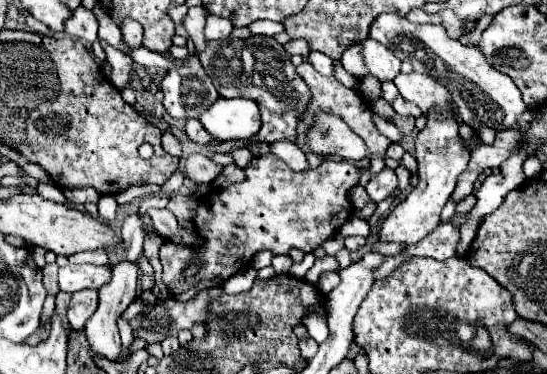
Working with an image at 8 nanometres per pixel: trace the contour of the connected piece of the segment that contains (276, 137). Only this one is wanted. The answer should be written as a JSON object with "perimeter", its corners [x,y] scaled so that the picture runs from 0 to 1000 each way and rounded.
{"perimeter":[[[428,72],[420,99],[380,110],[366,136],[369,179],[380,190],[395,243],[406,259],[450,259],[472,275],[479,297],[479,350],[461,377],[410,377],[388,388],[391,409],[424,409],[428,398],[453,393],[457,382],[505,382],[541,377],[541,340],[567,275],[567,238],[541,195],[530,147],[497,99],[461,94],[450,72]]]}

